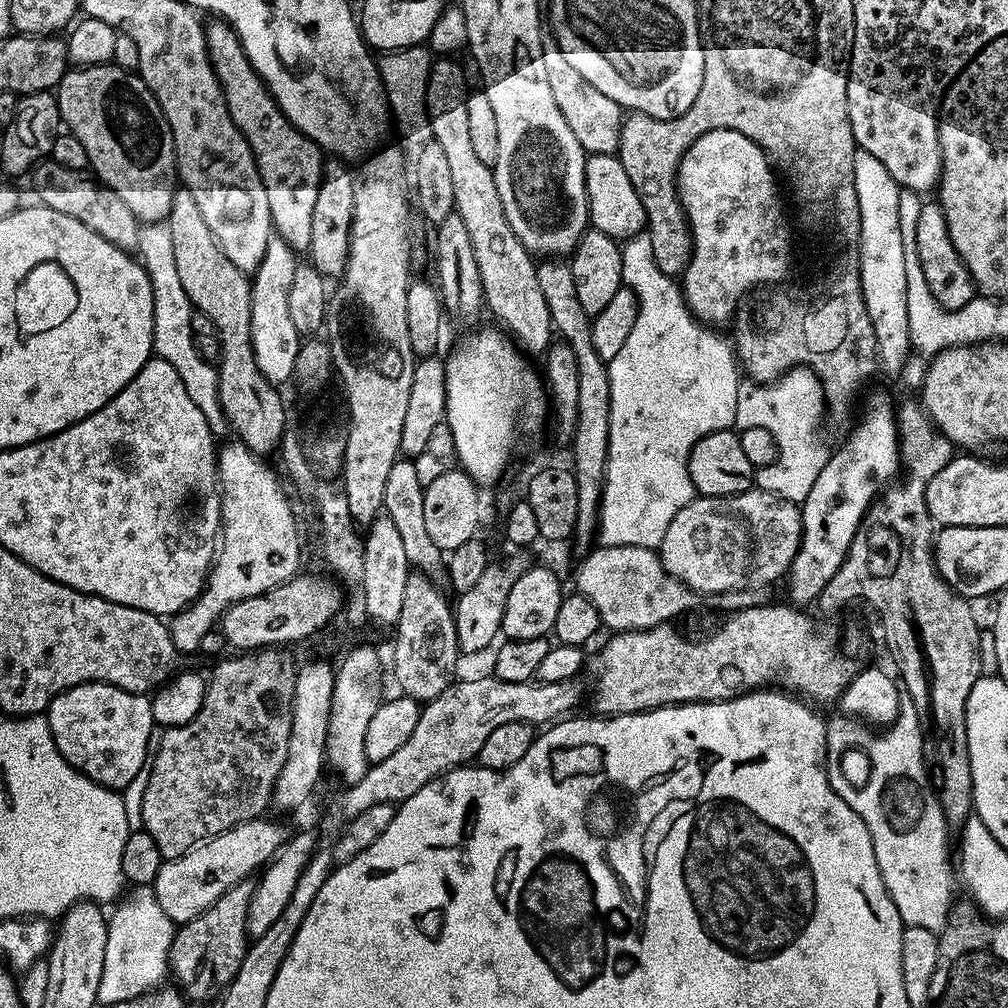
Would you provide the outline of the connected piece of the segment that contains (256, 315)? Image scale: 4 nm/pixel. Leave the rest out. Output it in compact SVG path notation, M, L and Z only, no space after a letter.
M273 238L268 241L266 254L262 254L262 262L250 280L250 338L254 346L254 362L258 362L258 370L262 370L264 377L277 386L292 380L294 358L298 358L302 343L300 332L294 330L289 309L290 285L297 263L298 256L292 247L282 239Z

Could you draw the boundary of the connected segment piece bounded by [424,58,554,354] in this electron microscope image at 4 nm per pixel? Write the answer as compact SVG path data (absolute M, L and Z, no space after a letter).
M436 58L431 61L426 82L426 110L432 131L432 139L442 146L444 155L448 160L448 169L451 171L454 186L454 206L456 213L462 218L466 231L470 233L470 242L474 245L474 262L478 262L478 274L482 278L484 303L487 311L492 311L492 316L497 325L507 332L525 353L547 353L554 340L554 329L550 310L546 310L546 297L538 287L538 274L536 273L537 261L532 253L518 242L518 234L510 230L510 222L506 222L506 214L502 210L502 200L498 198L498 186L494 186L494 174L491 164L478 159L470 139L469 120L467 118L466 102L470 85L464 77L464 68L456 58Z

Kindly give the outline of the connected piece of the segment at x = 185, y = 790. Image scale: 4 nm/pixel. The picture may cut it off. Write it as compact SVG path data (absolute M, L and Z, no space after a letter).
M273 646L271 648L262 648L259 650L248 650L243 654L232 654L236 656L232 656L229 660L221 659L216 669L212 672L212 677L209 675L206 680L206 687L204 690L204 701L202 702L202 706L198 710L198 714L194 714L194 718L190 718L190 722L186 722L185 724L176 724L173 728L167 729L163 733L161 738L160 745L158 746L156 752L151 757L150 767L147 769L149 774L149 781L146 782L146 790L145 794L142 795L142 822L143 822L143 831L146 831L150 834L150 838L154 838L154 842L158 842L158 850L163 854L165 860L173 860L174 858L178 858L182 854L186 854L190 849L195 848L197 844L210 840L212 837L217 836L218 834L222 834L226 830L230 830L234 826L238 826L242 822L246 822L247 820L255 820L257 818L263 817L265 815L264 811L269 811L271 802L272 802L272 791L274 790L274 786L278 782L278 774L282 774L282 766L286 762L286 750L290 747L290 724L292 722L292 700L294 698L294 686L296 685L296 673L298 671L298 660L295 660L294 657L288 653L288 650L285 650L280 646Z

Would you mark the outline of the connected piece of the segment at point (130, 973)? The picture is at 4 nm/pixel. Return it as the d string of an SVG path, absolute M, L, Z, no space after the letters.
M136 886L131 891L107 917L106 954L97 994L101 1005L115 1006L118 1002L146 995L160 988L165 983L164 975L167 977L170 972L168 955L174 935L172 920L158 904L155 887Z

